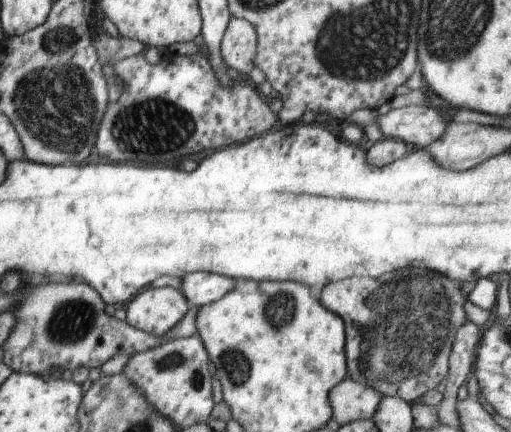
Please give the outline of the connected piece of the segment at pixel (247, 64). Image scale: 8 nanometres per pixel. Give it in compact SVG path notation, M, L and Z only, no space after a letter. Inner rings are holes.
M232 16L226 29L221 53L224 62L243 75L250 75L257 55L257 31L246 19Z

